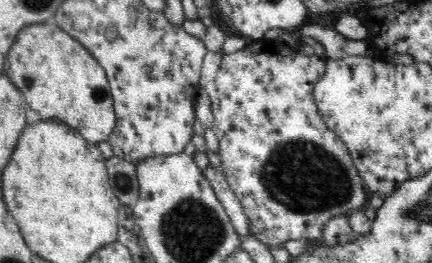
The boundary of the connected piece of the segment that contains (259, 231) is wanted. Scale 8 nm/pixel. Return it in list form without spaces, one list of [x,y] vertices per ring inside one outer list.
[[[264,37],[258,40],[249,41],[244,48],[234,53],[224,54],[219,65],[219,71],[211,84],[205,86],[211,101],[211,108],[214,120],[214,129],[218,139],[218,153],[222,159],[222,169],[224,169],[225,179],[241,202],[244,214],[249,219],[249,234],[267,247],[284,247],[284,243],[289,240],[305,240],[308,242],[321,242],[322,231],[328,221],[333,217],[347,216],[353,210],[363,209],[367,201],[364,181],[361,179],[354,162],[351,160],[347,146],[339,139],[338,134],[327,127],[322,115],[319,113],[316,101],[314,100],[315,82],[324,74],[326,60],[316,53],[311,56],[301,54],[298,49],[287,46],[278,39],[269,40]]]

